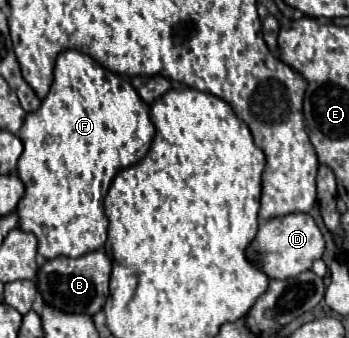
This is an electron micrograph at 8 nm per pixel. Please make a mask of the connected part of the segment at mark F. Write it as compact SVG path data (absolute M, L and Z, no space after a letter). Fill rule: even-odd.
M65 50L57 56L57 62L55 62L55 70L53 70L53 84L51 84L51 90L49 94L41 100L41 106L35 110L35 112L29 112L19 134L17 134L23 142L23 154L17 162L17 176L23 180L25 184L25 194L23 198L19 200L17 204L17 214L19 214L19 228L25 230L25 232L31 232L37 236L37 252L41 256L45 256L47 260L49 258L55 258L55 256L69 256L69 258L79 258L81 254L87 254L87 252L93 252L97 248L101 248L107 240L107 216L103 212L103 198L111 186L111 180L115 178L117 172L121 172L123 168L131 166L131 164L137 164L145 154L147 150L151 148L151 142L155 138L155 126L149 118L149 106L145 102L141 102L139 94L133 90L133 86L123 80L119 74L113 74L109 70L105 70L101 64L97 64L93 58L89 58L87 54L83 52L77 52L77 50Z

